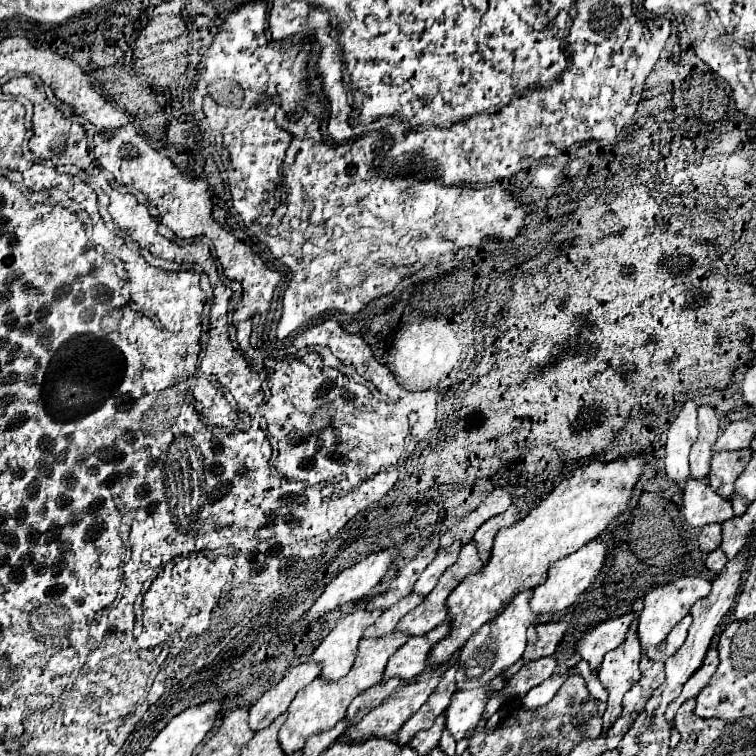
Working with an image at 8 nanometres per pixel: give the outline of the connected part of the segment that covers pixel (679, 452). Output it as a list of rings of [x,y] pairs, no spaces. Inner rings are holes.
[[[687,401],[673,421],[665,443],[665,473],[671,481],[685,481],[689,477],[689,449],[697,439],[697,405]]]

